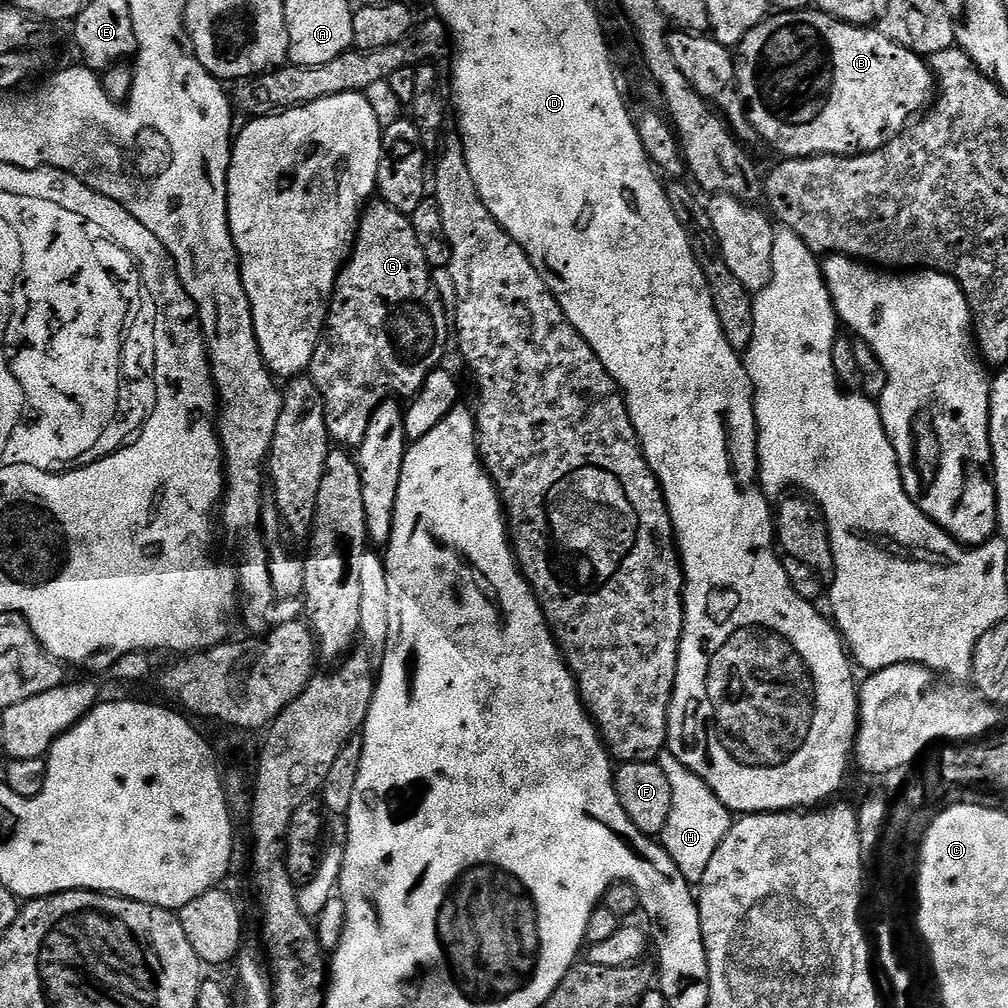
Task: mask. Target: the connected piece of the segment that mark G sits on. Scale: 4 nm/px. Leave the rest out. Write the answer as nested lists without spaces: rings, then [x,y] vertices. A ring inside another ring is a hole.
[[[379,198],[373,199],[365,207],[360,218],[360,228],[356,231],[356,243],[352,246],[351,256],[348,257],[344,267],[340,269],[340,277],[336,280],[336,289],[332,291],[332,299],[328,306],[328,318],[318,346],[314,350],[314,358],[310,365],[310,375],[314,386],[318,386],[318,390],[324,399],[324,413],[326,414],[328,435],[337,445],[349,450],[355,449],[362,442],[362,438],[366,438],[366,430],[370,426],[370,418],[374,414],[374,410],[378,410],[378,406],[382,401],[389,398],[401,398],[400,396],[408,396],[407,398],[415,397],[416,393],[420,391],[420,387],[426,382],[428,375],[437,371],[443,365],[440,363],[443,362],[444,351],[448,348],[448,336],[450,340],[450,312],[444,308],[443,298],[432,281],[433,269],[430,265],[428,266],[428,256],[424,253],[423,246],[420,245],[420,236],[416,233],[416,228],[412,223],[413,221],[409,217],[403,216],[394,206],[390,206],[386,201]]]

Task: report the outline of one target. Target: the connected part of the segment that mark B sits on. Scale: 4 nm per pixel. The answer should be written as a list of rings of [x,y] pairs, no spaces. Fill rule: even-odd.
[[[805,10],[802,12],[777,11],[763,20],[735,49],[734,59],[736,62],[735,87],[740,87],[739,99],[743,100],[748,114],[748,120],[752,123],[752,131],[758,137],[761,136],[772,148],[777,148],[784,158],[799,158],[801,156],[858,156],[862,152],[878,150],[889,140],[893,140],[899,132],[904,131],[909,124],[913,123],[917,114],[923,113],[931,105],[934,93],[938,85],[929,61],[909,48],[902,47],[894,42],[882,30],[875,32],[875,27],[848,24],[845,20],[837,20],[835,16],[829,16],[819,10]]]

